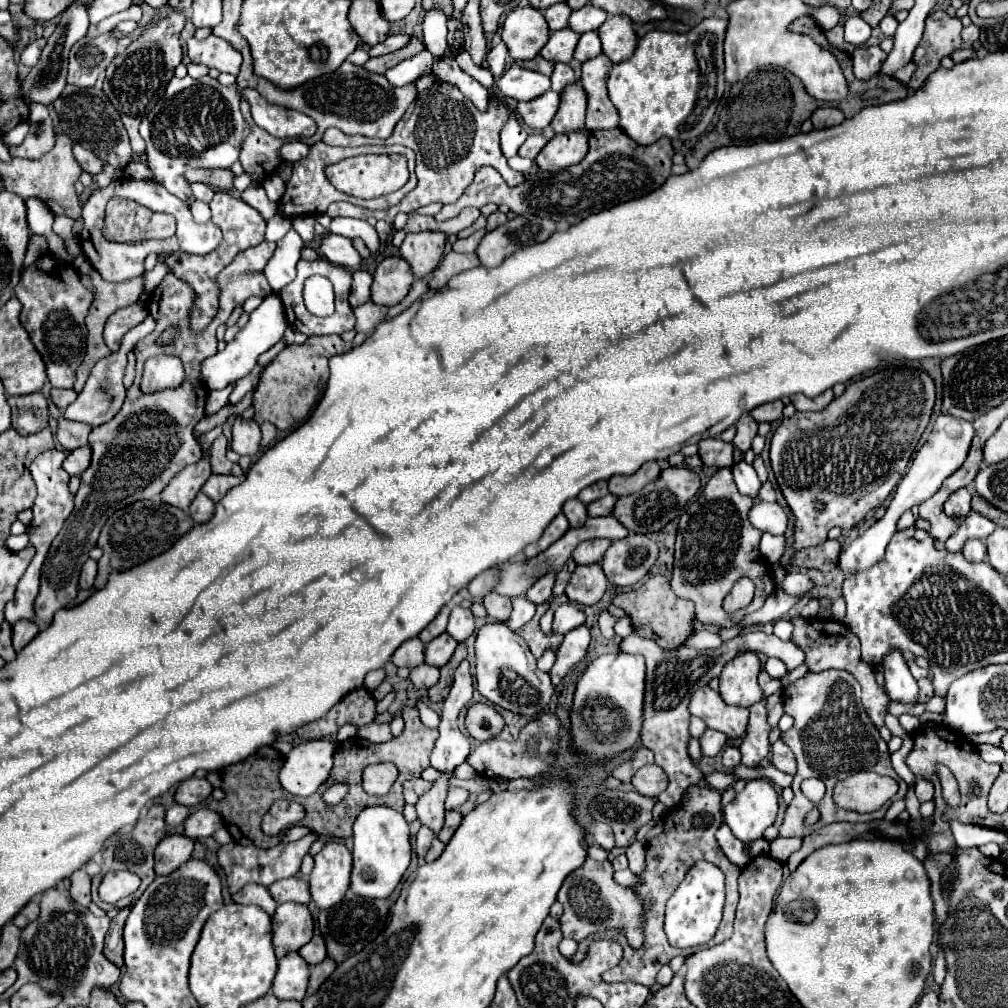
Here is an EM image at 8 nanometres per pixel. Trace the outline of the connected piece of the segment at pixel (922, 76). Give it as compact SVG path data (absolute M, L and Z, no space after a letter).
M938 10L932 12L926 20L924 36L914 52L912 62L918 66L912 74L912 80L908 82L914 90L918 90L926 78L940 68L940 60L944 56L950 56L954 50L960 48L960 30L962 24L958 18L950 18L946 12Z

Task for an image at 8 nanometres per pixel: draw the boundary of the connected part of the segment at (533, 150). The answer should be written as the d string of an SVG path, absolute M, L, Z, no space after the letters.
M530 134L530 136L526 138L526 142L520 146L518 156L534 160L534 158L540 154L540 150L544 148L544 144L546 144L546 138L544 138L542 134Z

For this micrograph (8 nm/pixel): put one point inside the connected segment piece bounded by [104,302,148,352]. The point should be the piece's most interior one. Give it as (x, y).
(118, 324)

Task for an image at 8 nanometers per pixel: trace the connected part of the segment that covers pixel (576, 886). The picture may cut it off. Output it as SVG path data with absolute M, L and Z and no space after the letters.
M590 856L586 862L576 868L576 872L570 872L558 892L558 902L564 906L564 914L560 918L560 926L564 932L564 938L572 938L580 942L588 934L594 934L604 928L622 928L628 942L634 948L640 948L644 942L642 934L642 902L640 898L630 890L614 882L612 878L612 864L596 862Z

